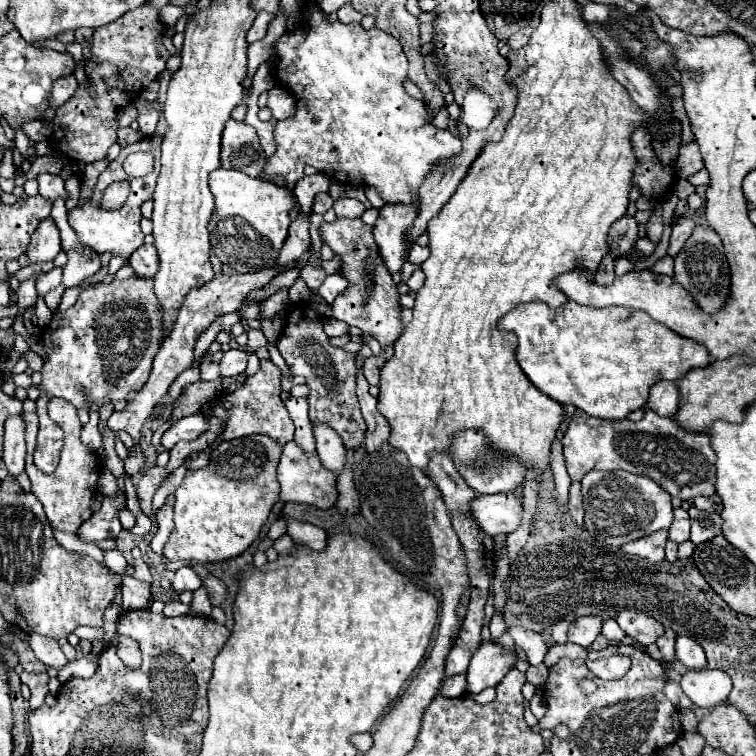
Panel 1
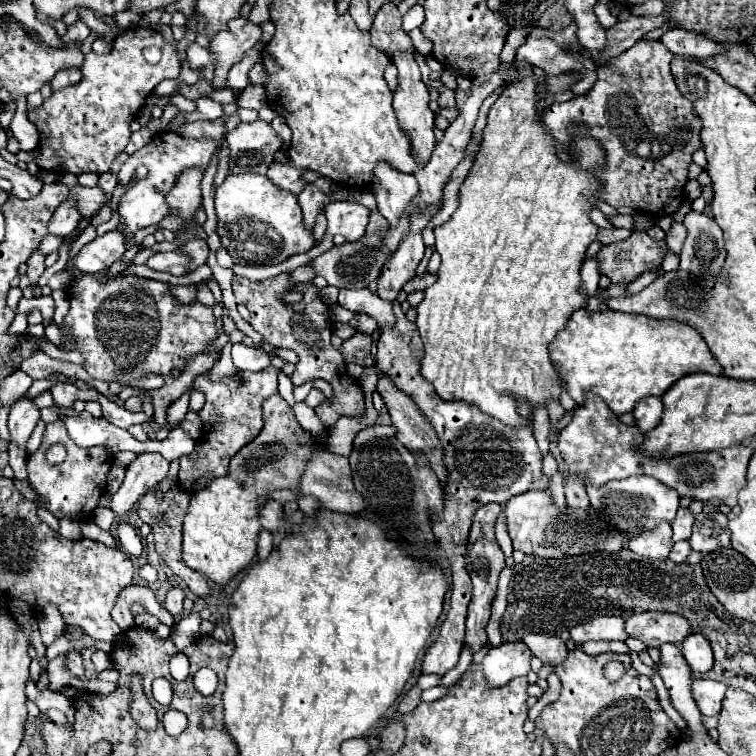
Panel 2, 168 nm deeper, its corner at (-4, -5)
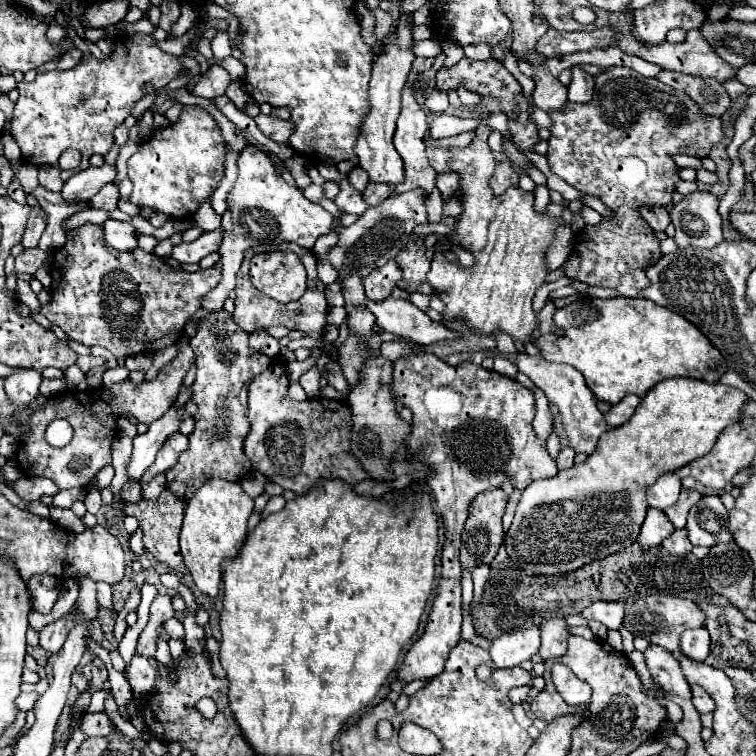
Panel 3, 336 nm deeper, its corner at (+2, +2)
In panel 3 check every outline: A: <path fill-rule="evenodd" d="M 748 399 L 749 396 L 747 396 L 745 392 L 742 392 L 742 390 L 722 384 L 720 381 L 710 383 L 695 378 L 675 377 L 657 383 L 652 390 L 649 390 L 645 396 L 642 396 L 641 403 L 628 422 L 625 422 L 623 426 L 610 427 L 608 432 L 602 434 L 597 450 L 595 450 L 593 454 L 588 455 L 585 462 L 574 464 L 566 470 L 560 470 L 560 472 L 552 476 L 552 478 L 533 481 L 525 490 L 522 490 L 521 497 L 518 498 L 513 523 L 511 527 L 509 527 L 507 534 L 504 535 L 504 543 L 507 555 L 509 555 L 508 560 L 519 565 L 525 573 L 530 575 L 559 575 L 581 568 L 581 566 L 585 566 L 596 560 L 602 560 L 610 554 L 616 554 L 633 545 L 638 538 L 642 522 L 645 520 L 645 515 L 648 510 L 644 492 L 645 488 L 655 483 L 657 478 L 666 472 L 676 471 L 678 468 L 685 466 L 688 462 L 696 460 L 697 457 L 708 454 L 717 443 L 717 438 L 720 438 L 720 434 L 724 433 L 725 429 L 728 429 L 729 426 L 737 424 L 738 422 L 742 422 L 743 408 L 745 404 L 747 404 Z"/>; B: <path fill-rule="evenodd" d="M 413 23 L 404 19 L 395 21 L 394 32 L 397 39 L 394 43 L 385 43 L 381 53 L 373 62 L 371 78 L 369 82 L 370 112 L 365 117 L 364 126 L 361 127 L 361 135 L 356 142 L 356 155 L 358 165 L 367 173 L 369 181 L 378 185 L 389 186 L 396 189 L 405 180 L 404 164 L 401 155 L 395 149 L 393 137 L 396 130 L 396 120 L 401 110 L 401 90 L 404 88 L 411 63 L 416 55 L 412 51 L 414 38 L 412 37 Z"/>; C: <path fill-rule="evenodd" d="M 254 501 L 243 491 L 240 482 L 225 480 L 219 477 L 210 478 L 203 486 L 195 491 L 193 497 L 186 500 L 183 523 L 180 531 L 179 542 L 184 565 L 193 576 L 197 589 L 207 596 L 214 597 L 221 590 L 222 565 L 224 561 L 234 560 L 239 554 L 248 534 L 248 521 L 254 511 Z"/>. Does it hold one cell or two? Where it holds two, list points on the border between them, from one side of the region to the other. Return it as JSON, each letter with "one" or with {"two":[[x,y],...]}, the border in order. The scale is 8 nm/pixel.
{"A":"one","B":"one","C":"one"}

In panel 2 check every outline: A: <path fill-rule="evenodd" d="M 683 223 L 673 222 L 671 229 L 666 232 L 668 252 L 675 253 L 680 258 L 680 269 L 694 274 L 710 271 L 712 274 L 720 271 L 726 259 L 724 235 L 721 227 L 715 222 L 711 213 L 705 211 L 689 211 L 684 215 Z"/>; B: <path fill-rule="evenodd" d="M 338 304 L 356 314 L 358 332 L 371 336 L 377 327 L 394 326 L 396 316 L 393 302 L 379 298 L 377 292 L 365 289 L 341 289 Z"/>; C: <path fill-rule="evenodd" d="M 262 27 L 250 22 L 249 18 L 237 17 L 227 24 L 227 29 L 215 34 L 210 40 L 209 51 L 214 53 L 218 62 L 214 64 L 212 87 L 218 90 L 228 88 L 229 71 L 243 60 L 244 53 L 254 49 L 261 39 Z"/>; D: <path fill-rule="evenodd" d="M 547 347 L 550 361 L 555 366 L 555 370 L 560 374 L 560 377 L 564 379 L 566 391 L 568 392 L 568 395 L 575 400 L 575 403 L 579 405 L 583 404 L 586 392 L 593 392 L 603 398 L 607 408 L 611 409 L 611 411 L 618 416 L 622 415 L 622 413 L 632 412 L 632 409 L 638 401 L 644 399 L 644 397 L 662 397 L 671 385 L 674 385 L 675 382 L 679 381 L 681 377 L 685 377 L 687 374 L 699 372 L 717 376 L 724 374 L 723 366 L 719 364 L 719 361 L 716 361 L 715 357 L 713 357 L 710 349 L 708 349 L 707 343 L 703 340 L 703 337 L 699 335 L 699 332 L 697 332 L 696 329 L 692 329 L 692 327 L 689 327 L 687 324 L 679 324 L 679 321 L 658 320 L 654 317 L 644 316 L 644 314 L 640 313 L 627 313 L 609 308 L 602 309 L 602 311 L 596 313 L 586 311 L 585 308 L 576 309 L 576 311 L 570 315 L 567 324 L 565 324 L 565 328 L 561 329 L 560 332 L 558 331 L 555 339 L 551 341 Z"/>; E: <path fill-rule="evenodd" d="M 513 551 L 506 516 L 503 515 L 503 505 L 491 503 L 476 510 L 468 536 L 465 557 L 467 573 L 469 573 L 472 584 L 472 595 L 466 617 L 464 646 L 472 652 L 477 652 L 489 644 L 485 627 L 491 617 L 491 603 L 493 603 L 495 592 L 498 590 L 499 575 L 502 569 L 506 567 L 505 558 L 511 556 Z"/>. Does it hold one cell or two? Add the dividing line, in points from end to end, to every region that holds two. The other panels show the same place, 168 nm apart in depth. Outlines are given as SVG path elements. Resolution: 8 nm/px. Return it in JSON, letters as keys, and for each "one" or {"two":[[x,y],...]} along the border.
{"A":{"two":[[683,223],[686,229],[686,236],[682,242],[679,255]]},"B":{"two":[[355,313],[364,312],[378,326]]},"C":"one","D":"one","E":{"two":[[502,515],[500,514],[495,520],[495,538],[506,556]]}}

